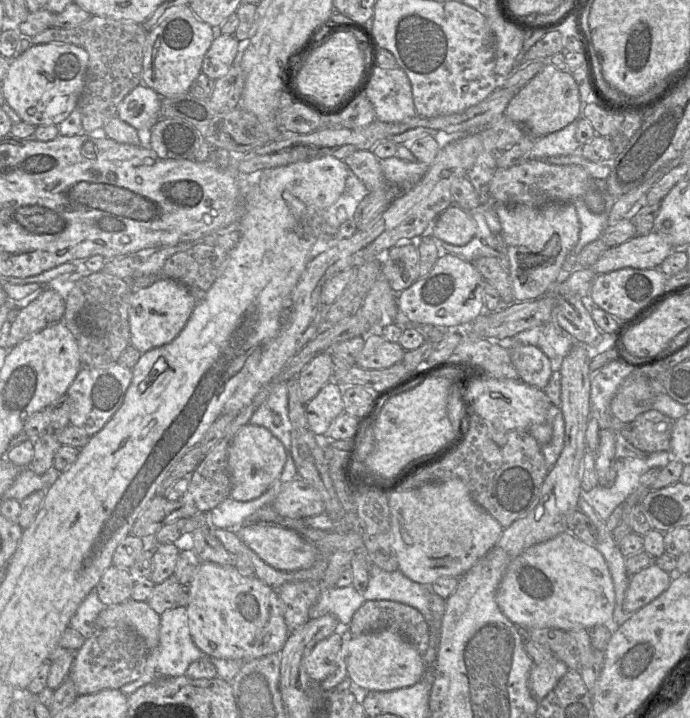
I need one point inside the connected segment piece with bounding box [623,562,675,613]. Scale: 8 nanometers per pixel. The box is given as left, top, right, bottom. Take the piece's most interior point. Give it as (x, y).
(648, 583)

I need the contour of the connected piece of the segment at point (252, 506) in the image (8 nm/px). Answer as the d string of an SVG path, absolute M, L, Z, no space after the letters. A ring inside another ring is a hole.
M261 496L251 501L239 502L228 497L214 509L203 513L209 513L209 527L235 531L250 515L261 508L261 505L256 505L260 498Z

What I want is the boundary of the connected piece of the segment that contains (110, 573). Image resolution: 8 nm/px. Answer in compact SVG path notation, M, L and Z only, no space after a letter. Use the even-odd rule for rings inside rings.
M112 564L104 571L95 590L100 601L109 606L131 599L134 584L129 568L120 568Z

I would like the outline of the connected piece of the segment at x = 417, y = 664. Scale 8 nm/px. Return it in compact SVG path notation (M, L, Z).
M373 631L353 636L347 647L347 677L368 691L392 691L410 687L421 680L426 671L422 655L398 632Z

